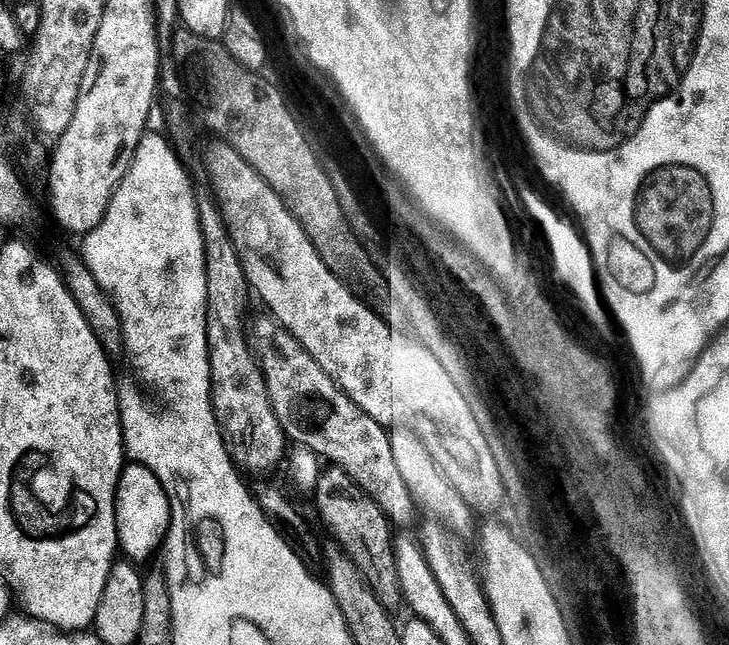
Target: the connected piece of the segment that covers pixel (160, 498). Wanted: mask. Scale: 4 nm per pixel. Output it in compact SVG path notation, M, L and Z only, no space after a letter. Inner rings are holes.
M129 463L121 471L116 485L116 522L119 551L123 554L125 552L128 555L125 557L132 562L148 560L156 551L159 553L165 547L165 540L174 524L172 512L174 512L174 505L170 495L163 485L160 484L160 480L155 474L148 468L145 468L143 464Z

